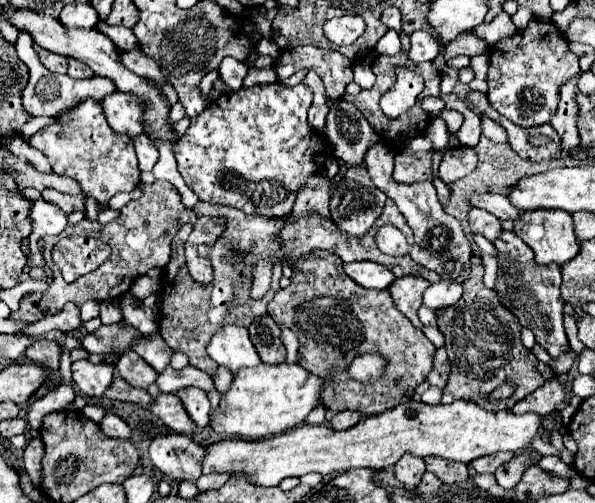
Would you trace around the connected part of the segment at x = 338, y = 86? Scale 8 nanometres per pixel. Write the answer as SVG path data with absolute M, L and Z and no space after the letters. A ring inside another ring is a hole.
M294 46L284 50L280 64L274 68L278 80L286 80L300 68L314 70L322 78L330 100L342 98L346 84L352 82L352 62L336 50L322 50L316 46Z

